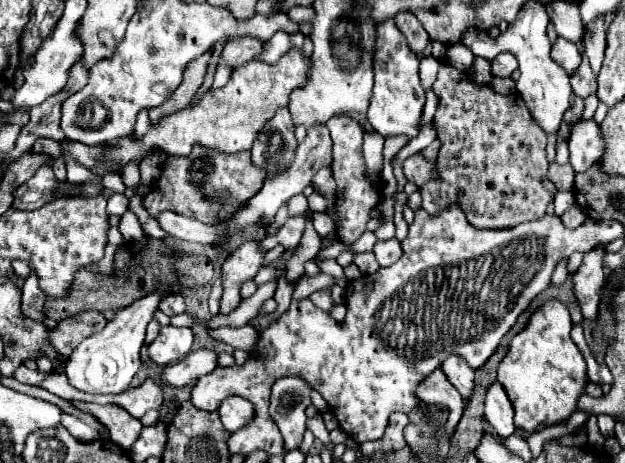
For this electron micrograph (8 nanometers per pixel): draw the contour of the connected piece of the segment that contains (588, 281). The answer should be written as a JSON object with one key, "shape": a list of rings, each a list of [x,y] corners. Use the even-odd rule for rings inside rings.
{"shape":[[[603,247],[585,253],[581,267],[573,273],[573,293],[585,321],[595,321],[599,315],[599,291],[607,279],[607,273],[601,267],[603,253]]]}

